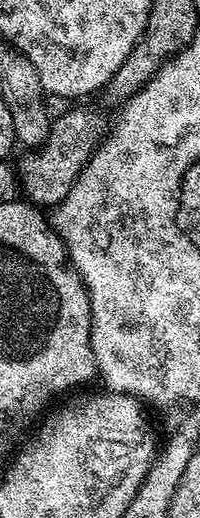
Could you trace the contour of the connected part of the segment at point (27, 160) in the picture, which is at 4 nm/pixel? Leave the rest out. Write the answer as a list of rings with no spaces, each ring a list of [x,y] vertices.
[[[70,109],[59,117],[57,114],[44,144],[33,151],[26,151],[26,154],[16,161],[18,183],[25,200],[39,207],[59,205],[96,147],[96,139],[93,138],[95,131],[95,127],[90,125],[90,113],[86,109]]]

